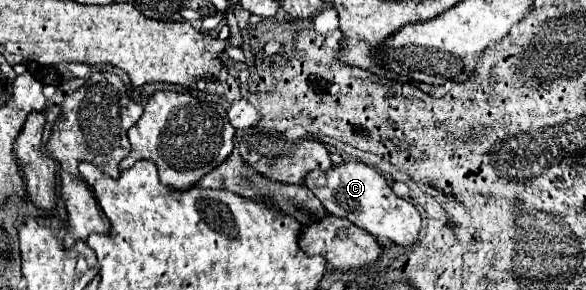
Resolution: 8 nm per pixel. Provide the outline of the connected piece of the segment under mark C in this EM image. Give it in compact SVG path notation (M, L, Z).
M341 162L329 170L309 172L305 176L305 186L333 216L349 218L367 232L381 234L395 244L413 244L413 240L417 240L417 232L421 228L421 216L417 208L411 202L395 196L385 178L363 162Z

